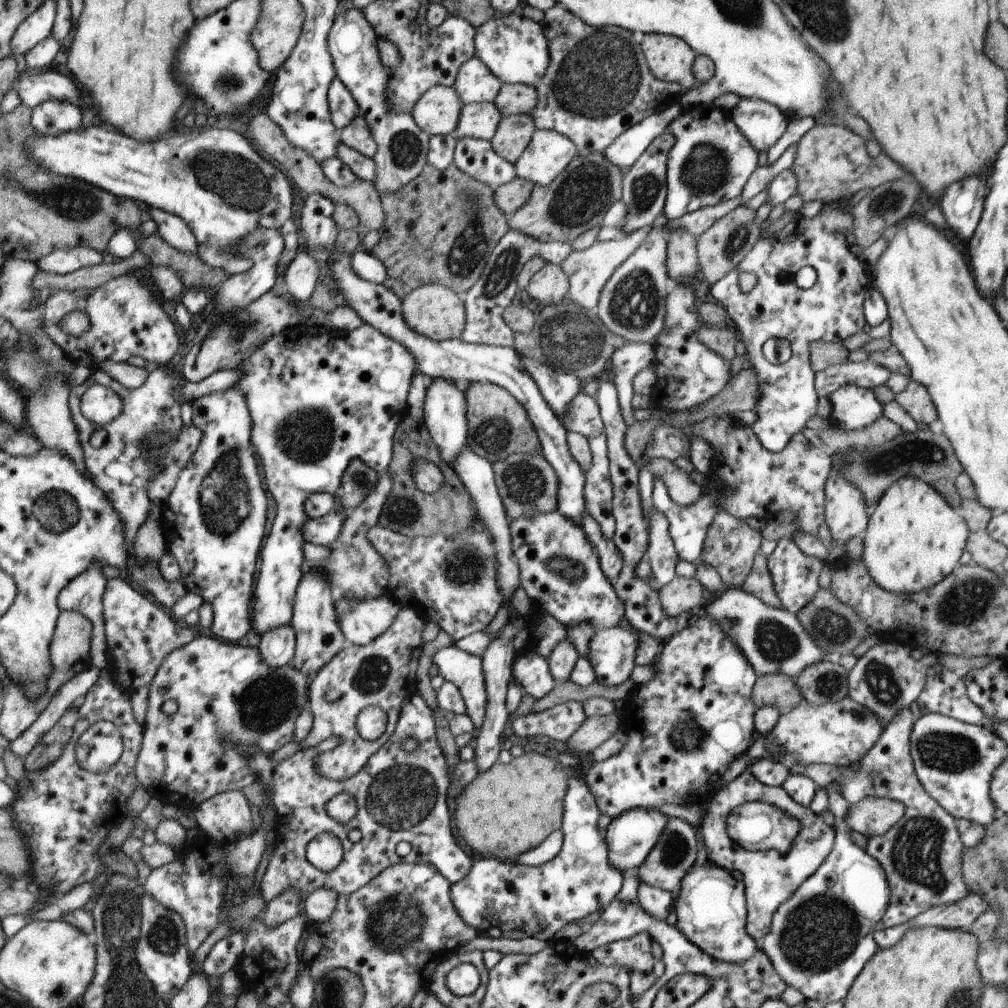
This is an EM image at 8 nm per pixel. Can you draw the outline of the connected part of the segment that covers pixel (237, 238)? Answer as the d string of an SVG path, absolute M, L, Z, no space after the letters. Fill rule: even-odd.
M93 126L56 137L35 134L28 140L26 147L33 163L37 162L49 171L87 180L117 196L129 196L133 200L141 200L150 208L159 207L182 216L200 244L197 254L210 267L224 270L229 276L251 271L254 262L248 257L233 257L228 248L244 243L247 236L263 226L267 229L285 228L285 262L293 260L298 254L301 244L297 226L293 224L294 196L289 182L291 179L253 148L253 142L247 134L241 135L229 128L205 128L201 132L173 134L171 138L143 144L127 138L125 134L109 130L107 126Z

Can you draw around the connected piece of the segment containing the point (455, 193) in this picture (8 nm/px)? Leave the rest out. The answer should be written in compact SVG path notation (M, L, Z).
M452 162L442 171L427 165L399 191L381 195L384 224L381 240L373 254L385 264L386 276L399 278L407 291L419 288L422 284L437 283L464 295L479 278L497 241L507 232L505 218L496 207L493 193L494 188L467 176Z

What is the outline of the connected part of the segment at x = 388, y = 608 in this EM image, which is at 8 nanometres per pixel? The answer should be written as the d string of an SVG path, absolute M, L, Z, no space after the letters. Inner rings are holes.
M386 594L368 601L346 599L339 595L336 595L336 598L336 609L340 617L340 625L351 645L364 645L377 638L391 626L395 615L401 610L401 606L393 602Z

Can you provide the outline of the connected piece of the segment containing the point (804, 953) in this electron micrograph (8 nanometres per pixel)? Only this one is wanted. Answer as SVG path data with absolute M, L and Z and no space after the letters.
M836 783L825 790L828 809L834 815L835 844L819 870L777 907L771 930L759 943L787 987L823 1005L845 998L865 962L876 951L872 932L880 926L890 897L881 865L849 839L844 821L849 803L839 794Z

